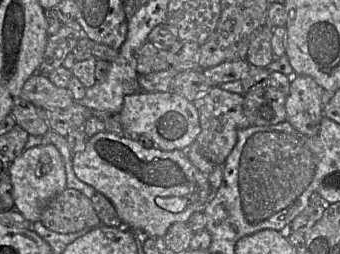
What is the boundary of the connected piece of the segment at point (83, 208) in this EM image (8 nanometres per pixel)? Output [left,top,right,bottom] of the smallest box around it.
[43,188,101,234]

